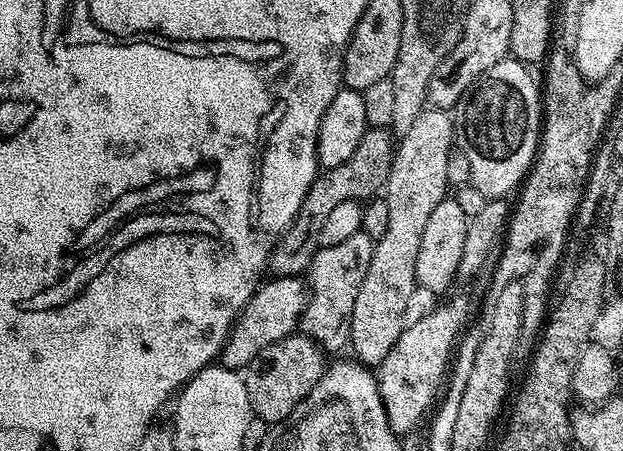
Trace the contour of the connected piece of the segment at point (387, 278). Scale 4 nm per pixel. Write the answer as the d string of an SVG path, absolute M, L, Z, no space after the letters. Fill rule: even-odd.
M432 106L426 107L425 111L419 114L419 118L415 118L411 130L407 130L407 134L403 134L396 141L391 174L383 189L383 198L388 207L387 230L383 238L379 238L373 245L371 266L367 266L367 274L363 274L363 286L359 286L359 294L355 297L355 310L351 314L349 344L351 349L353 348L352 355L366 366L379 366L383 358L387 358L391 346L395 346L401 336L406 323L405 311L413 300L413 288L418 287L415 258L419 258L419 242L423 242L427 218L431 218L435 206L439 206L439 202L446 199L448 192L445 191L450 191L451 188L447 182L447 158L453 153L454 147L454 117L448 111Z

